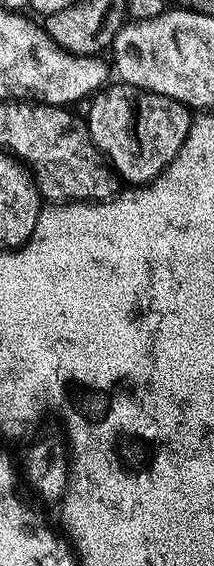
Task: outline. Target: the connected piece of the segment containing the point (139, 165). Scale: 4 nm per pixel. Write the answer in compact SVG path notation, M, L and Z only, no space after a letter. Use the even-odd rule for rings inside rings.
M115 85L101 89L91 99L86 132L123 181L125 178L128 184L150 182L178 156L193 115L189 107L173 98L149 94L136 86Z

